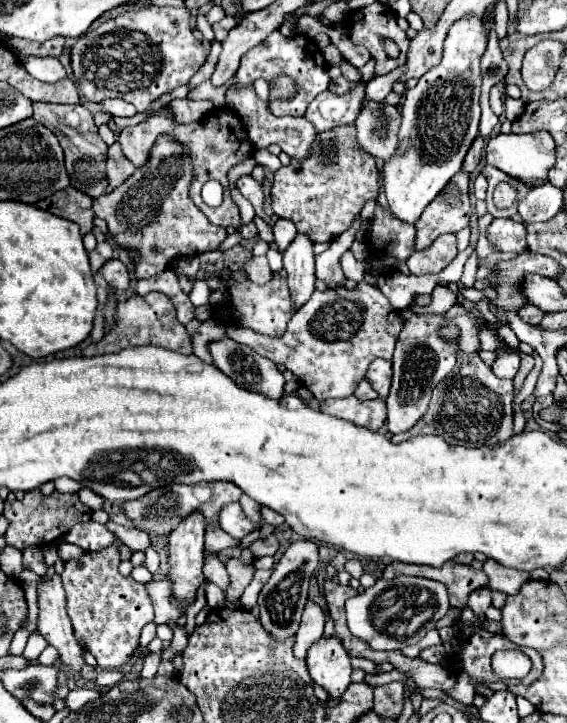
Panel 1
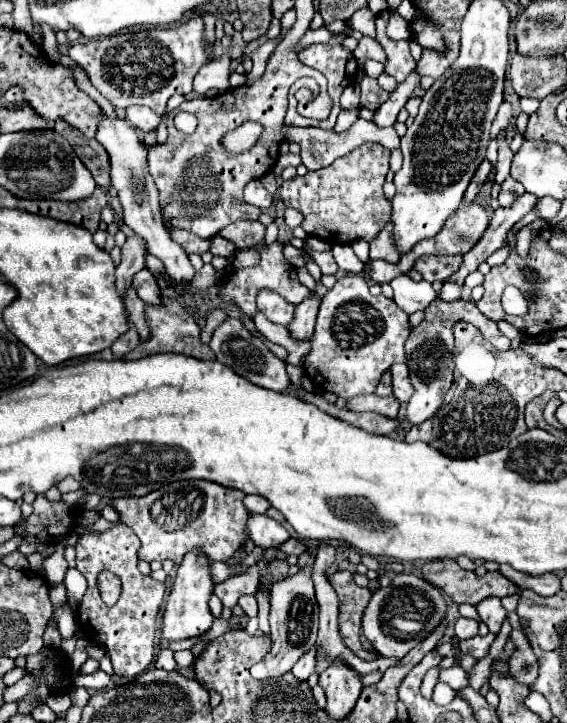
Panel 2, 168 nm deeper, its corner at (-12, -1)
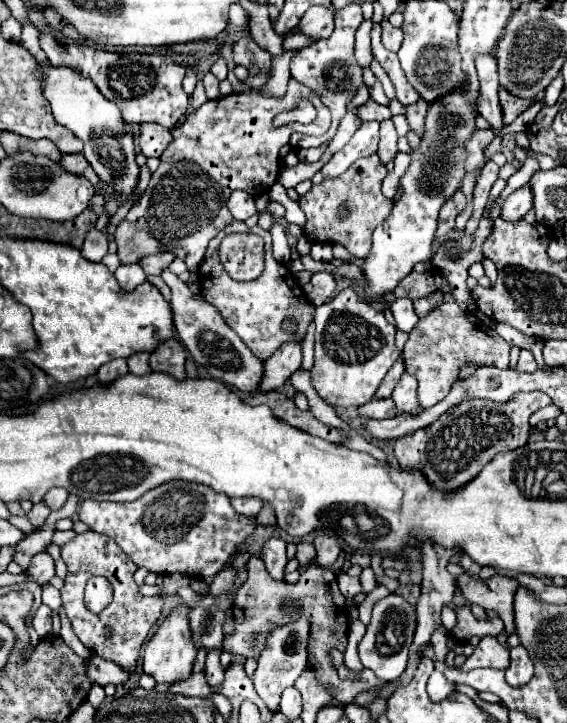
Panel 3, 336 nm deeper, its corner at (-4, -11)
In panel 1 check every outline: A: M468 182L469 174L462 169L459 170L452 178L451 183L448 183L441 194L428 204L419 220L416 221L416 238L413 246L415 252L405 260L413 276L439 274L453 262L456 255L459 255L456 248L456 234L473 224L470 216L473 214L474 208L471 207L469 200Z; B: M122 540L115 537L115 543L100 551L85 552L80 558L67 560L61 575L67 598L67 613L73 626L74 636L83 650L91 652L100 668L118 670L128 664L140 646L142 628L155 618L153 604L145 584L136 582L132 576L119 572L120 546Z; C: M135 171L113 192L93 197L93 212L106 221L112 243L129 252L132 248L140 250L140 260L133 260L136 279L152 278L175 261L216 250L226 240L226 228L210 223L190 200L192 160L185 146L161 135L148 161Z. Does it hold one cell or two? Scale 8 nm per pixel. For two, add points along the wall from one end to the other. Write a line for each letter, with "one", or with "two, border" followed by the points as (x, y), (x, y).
A: two, border (455, 235), (451, 232), (440, 234), (427, 247), (415, 251)
B: one
C: one

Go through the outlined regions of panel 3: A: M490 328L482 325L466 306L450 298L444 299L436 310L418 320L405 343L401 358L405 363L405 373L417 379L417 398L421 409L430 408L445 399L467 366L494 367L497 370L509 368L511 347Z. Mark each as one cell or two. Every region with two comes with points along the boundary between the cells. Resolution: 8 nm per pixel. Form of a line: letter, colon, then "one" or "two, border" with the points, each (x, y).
A: one

